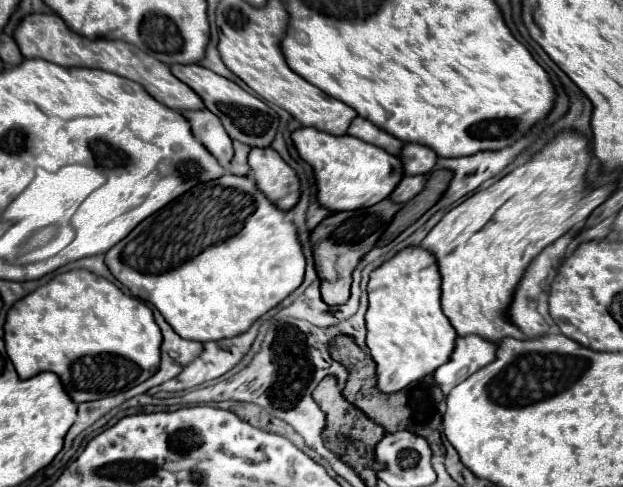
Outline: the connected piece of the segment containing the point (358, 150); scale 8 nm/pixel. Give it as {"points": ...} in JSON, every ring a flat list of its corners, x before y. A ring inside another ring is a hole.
{"points":[[304,126,292,132,292,140,300,158,314,170,320,206,328,208,330,212,372,206,388,198,388,192,396,186,396,180,404,176,404,172,400,172,400,160,396,160,396,156,372,144,364,144,364,140,356,140,348,134,332,136]]}

